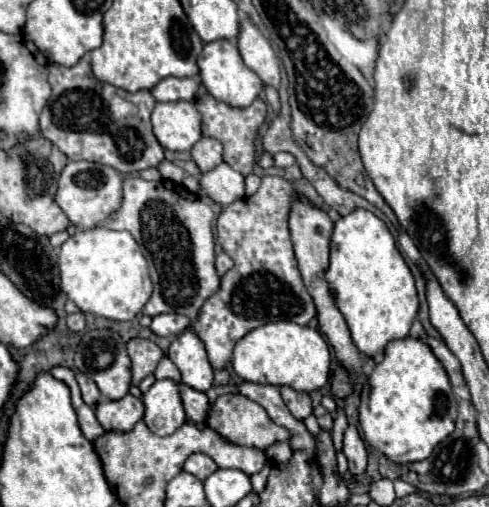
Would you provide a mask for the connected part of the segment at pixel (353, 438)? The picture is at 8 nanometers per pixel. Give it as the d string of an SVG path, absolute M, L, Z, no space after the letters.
M348 424L348 428L344 430L344 446L342 452L348 458L348 466L350 472L354 476L360 476L366 470L366 462L368 462L368 454L366 454L366 444L360 438L360 432L354 424Z

